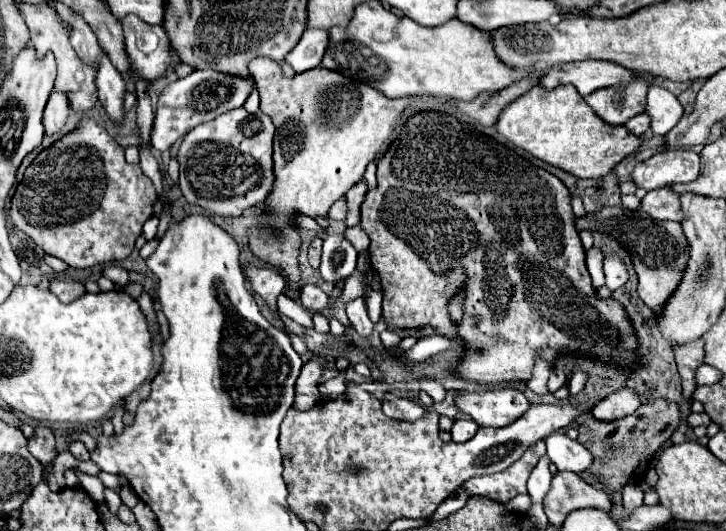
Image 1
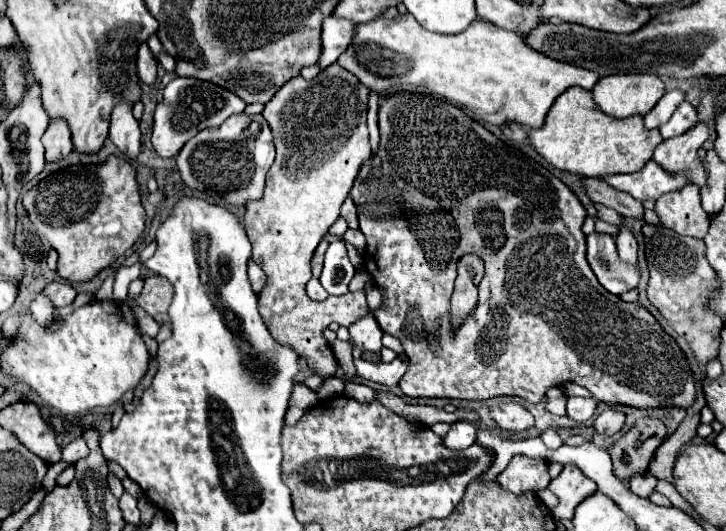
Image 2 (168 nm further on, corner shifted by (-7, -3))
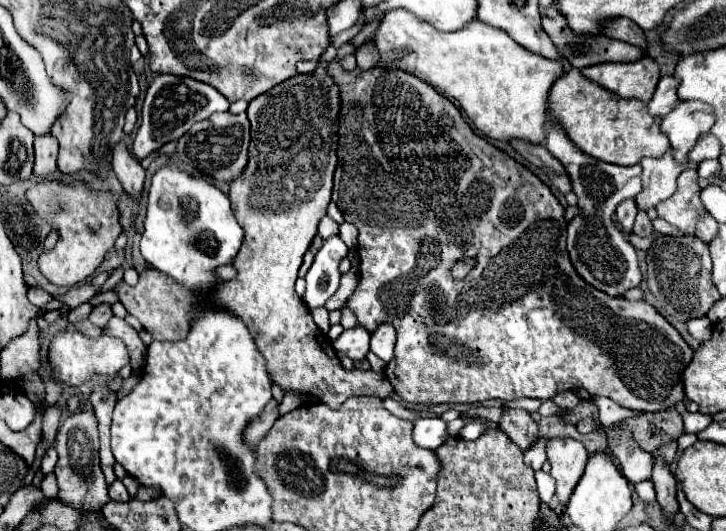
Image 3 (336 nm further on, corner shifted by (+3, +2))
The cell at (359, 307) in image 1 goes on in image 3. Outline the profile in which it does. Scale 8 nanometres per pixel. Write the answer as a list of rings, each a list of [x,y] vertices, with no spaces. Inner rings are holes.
[[[354,326],[344,330],[332,344],[336,350],[348,354],[352,360],[362,360],[370,350],[370,332],[362,326]]]

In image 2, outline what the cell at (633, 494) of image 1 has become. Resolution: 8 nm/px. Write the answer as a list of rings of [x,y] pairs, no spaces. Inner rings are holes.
[[[646,471],[644,475],[636,475],[636,477],[630,479],[630,489],[632,489],[632,493],[636,493],[638,497],[648,497],[648,495],[654,491],[656,483],[658,483],[658,479],[656,479],[652,473]]]

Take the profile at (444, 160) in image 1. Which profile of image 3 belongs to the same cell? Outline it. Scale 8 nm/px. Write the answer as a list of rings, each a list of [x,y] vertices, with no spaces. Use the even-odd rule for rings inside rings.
[[[330,62],[328,72],[342,88],[342,110],[340,110],[340,130],[338,130],[338,166],[334,174],[334,190],[332,200],[344,214],[344,220],[354,224],[360,232],[358,236],[358,258],[360,258],[360,282],[348,306],[358,316],[358,324],[366,330],[374,332],[380,324],[392,324],[396,328],[396,350],[394,358],[384,368],[386,378],[390,380],[394,392],[414,404],[456,404],[456,402],[484,402],[490,398],[514,400],[514,398],[538,398],[548,400],[558,392],[584,388],[590,396],[606,396],[614,400],[618,406],[640,410],[640,412],[662,412],[674,408],[678,402],[686,398],[682,372],[692,360],[690,346],[682,340],[682,336],[644,300],[630,302],[626,298],[608,296],[594,286],[586,284],[574,266],[570,264],[570,256],[566,256],[566,218],[564,206],[556,200],[552,190],[526,166],[516,162],[506,152],[492,146],[486,138],[478,136],[470,124],[462,118],[460,110],[442,94],[438,94],[432,86],[418,80],[416,76],[402,70],[382,70],[374,66],[368,72],[348,72],[335,63]],[[474,256],[476,266],[466,276],[466,280],[452,280],[450,268],[458,258]]]

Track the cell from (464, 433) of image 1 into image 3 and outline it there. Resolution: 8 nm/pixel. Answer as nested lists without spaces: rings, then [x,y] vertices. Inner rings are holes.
[[[422,418],[414,422],[414,442],[422,448],[436,450],[448,440],[448,426],[442,418]]]

